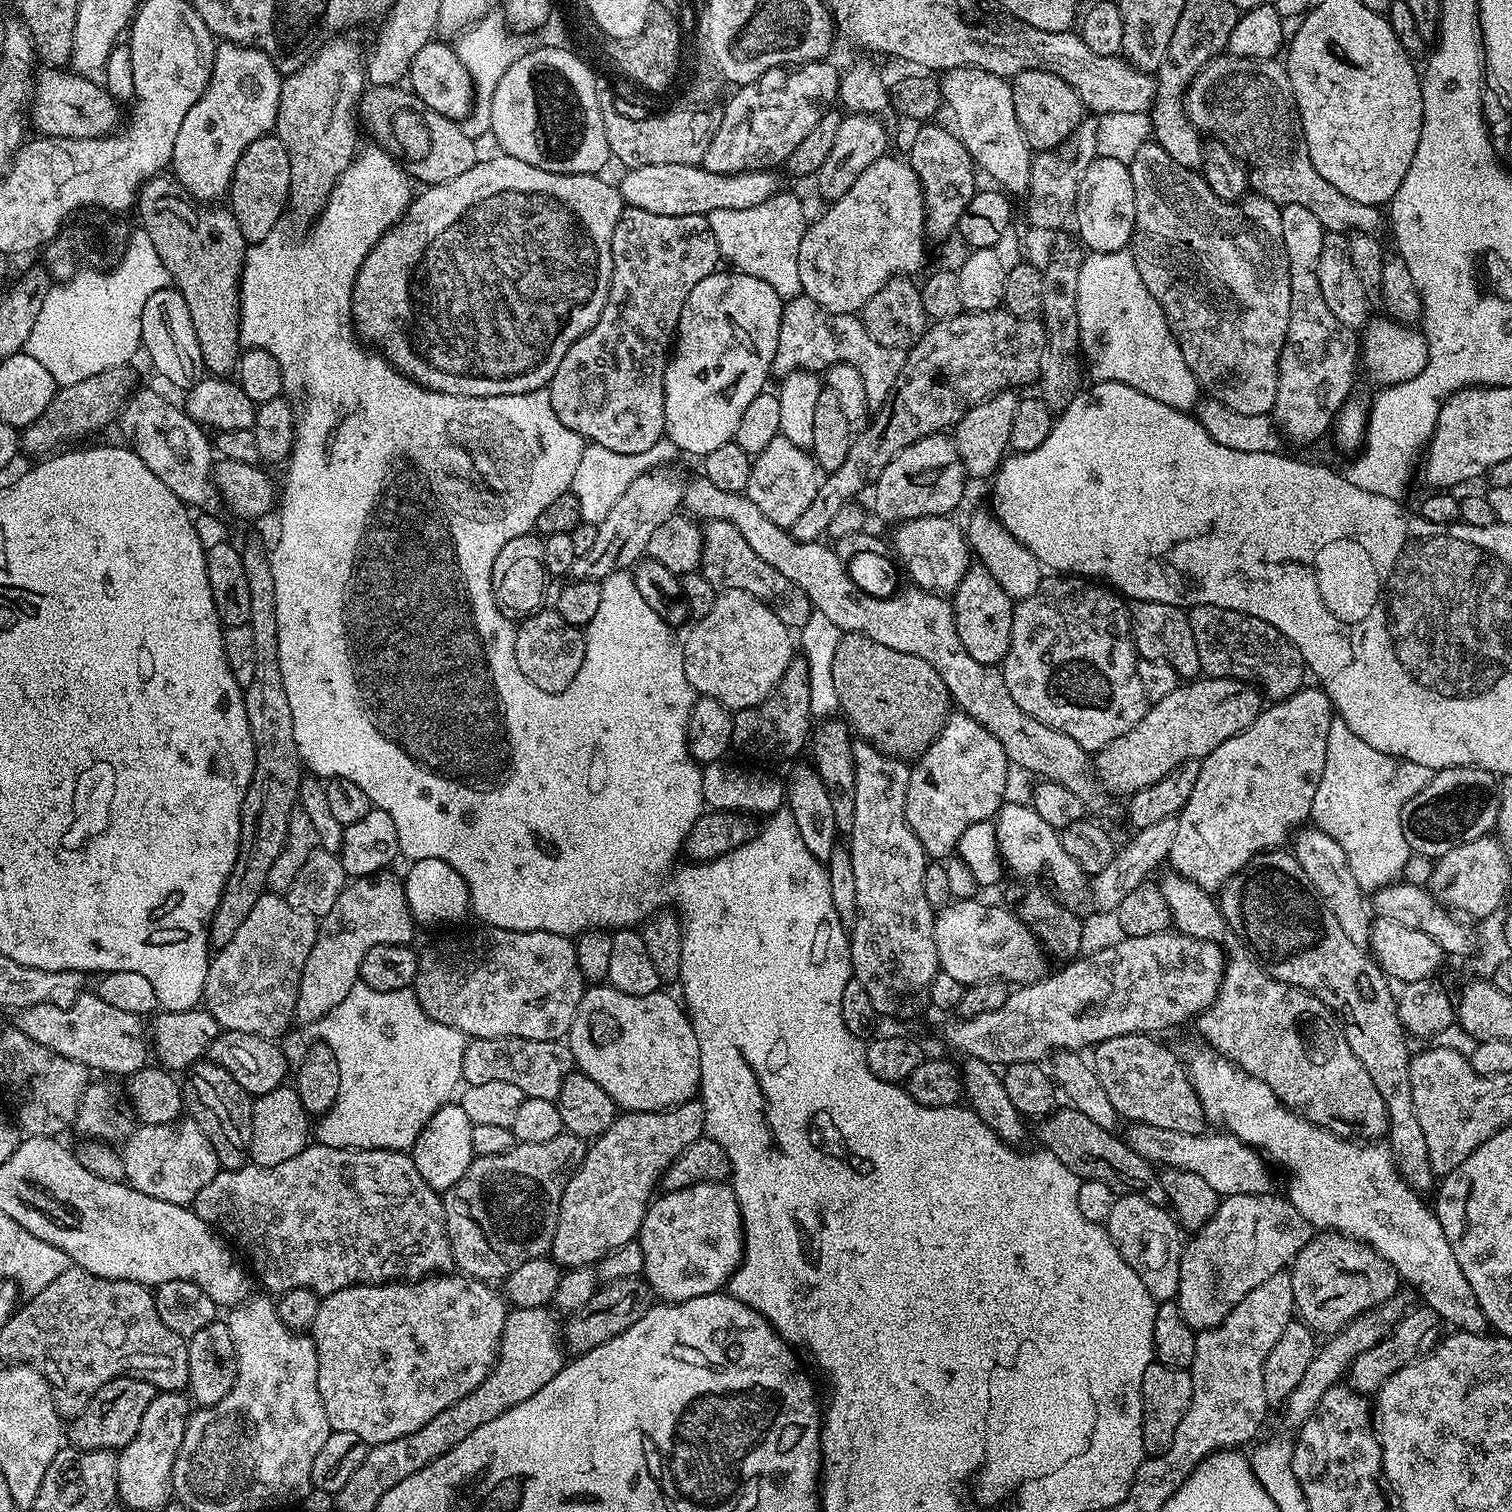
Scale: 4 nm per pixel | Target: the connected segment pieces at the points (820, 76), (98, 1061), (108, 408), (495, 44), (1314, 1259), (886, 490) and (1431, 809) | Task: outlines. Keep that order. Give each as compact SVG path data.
M827 59L812 60L808 64L781 66L766 70L754 82L739 85L724 108L724 117L718 120L712 133L712 141L706 150L702 166L714 174L738 174L739 172L767 172L779 169L790 158L802 138L818 126L822 114L837 103L840 94L840 72Z
M81 994L68 1008L63 1008L57 1004L38 1004L19 1009L15 1016L15 1026L18 1030L22 1030L22 1034L34 1038L34 1042L46 1046L47 1049L64 1058L70 1058L74 1062L84 1064L89 1070L97 1068L100 1071L97 1073L107 1074L112 1078L120 1078L116 1076L127 1078L149 1063L150 1028L145 1017L129 1014L127 1010L117 1010L116 1007L109 1006L107 1002L102 1002L102 998L98 998L94 994Z
M128 366L111 368L102 374L93 374L91 378L86 378L83 382L63 385L54 394L50 406L46 406L46 410L42 410L42 414L38 414L38 418L34 418L34 422L30 422L22 429L20 438L21 449L25 453L29 452L30 455L36 456L32 458L44 458L57 450L63 449L66 445L69 445L66 443L78 436L86 436L90 432L102 431L111 420L113 423L119 417L120 411L124 408L124 401L132 395L137 387L136 380L132 377L132 370Z
M489 14L467 29L459 37L460 44L455 45L456 52L462 58L462 66L468 68L474 89L474 103L471 113L462 124L464 131L473 137L480 138L483 132L487 133L491 129L490 110L492 109L494 90L498 86L498 82L502 82L502 74L506 74L509 66L526 51L526 45L519 40L521 37L519 35L516 35L517 37L511 36L511 34L516 35L510 31L503 15Z
M1321 1231L1313 1235L1304 1248L1295 1256L1290 1265L1292 1285L1294 1286L1295 1311L1299 1319L1312 1329L1313 1333L1335 1334L1348 1324L1356 1320L1364 1312L1385 1304L1391 1296L1401 1291L1402 1281L1400 1275L1375 1252L1371 1246L1362 1244L1358 1240L1351 1240L1338 1232Z
M948 434L927 436L902 450L876 479L876 512L884 520L903 522L927 516L948 516L964 500L964 463Z
M1441 768L1433 775L1432 781L1429 782L1422 790L1418 790L1418 794L1414 794L1414 798L1410 798L1410 802L1406 802L1406 806L1402 810L1402 834L1406 834L1406 842L1409 849L1413 853L1421 856L1431 856L1438 858L1442 854L1446 854L1450 850L1454 850L1454 846L1463 846L1465 842L1474 842L1474 838L1482 838L1489 835L1496 827L1496 819L1498 818L1498 810L1500 809L1500 780L1496 773L1487 772L1481 768Z

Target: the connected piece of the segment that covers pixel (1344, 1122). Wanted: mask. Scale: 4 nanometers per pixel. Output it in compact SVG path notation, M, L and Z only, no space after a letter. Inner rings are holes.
M1167 875L1159 877L1158 883L1162 898L1166 898L1166 906L1170 908L1175 931L1184 936L1192 936L1196 940L1213 940L1214 943L1222 945L1226 953L1224 977L1216 1000L1194 1020L1197 1030L1208 1039L1205 1040L1207 1047L1214 1048L1221 1055L1228 1057L1246 1074L1266 1082L1266 1086L1274 1090L1274 1094L1285 1106L1311 1124L1317 1124L1319 1128L1325 1128L1335 1136L1359 1138L1364 1142L1383 1137L1388 1130L1386 1106L1374 1082L1370 1082L1366 1066L1362 1066L1362 1062L1354 1058L1354 1050L1350 1050L1350 1042L1346 1042L1344 1028L1336 1013L1331 1012L1318 997L1268 975L1240 937L1229 929L1213 893L1202 890L1202 886L1190 882L1184 876Z

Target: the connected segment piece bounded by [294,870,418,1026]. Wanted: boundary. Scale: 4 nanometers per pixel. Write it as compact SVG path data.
M392 870L376 872L373 876L358 876L345 883L330 914L319 917L314 946L310 946L306 966L302 966L295 1023L319 1025L320 1019L330 1014L330 1010L334 1010L334 1006L338 1006L359 981L366 950L387 944L411 945L416 931L418 925L406 902L404 881Z

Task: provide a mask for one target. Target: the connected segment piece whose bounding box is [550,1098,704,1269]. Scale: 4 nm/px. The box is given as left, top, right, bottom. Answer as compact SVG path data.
M696 1098L666 1112L621 1111L614 1123L587 1145L584 1161L564 1187L552 1239L551 1259L565 1269L587 1268L599 1264L602 1257L610 1254L610 1250L618 1250L618 1246L633 1243L640 1235L644 1215L657 1191L660 1177L664 1175L670 1162L674 1162L678 1154L682 1154L685 1146L703 1135L704 1105Z

